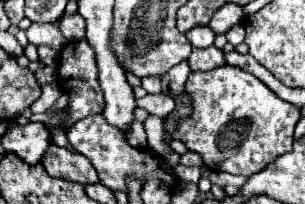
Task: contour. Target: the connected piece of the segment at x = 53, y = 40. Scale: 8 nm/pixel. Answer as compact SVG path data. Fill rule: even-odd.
M61 20L57 22L49 22L49 24L31 24L27 28L27 36L29 36L29 42L35 44L35 46L49 46L53 50L61 50L63 46L67 46L67 40L65 36L61 34Z

